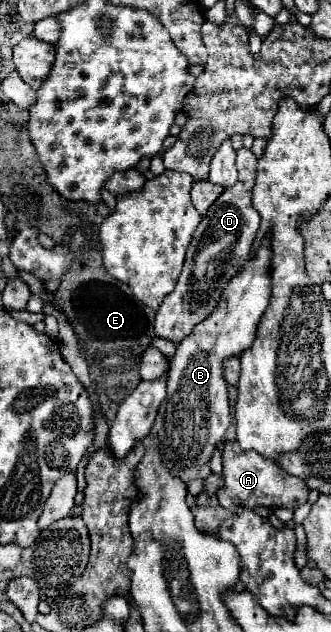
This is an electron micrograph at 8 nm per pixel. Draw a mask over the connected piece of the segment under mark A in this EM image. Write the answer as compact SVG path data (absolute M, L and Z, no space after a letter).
M224 441L222 449L222 487L218 489L218 501L228 511L238 511L238 507L286 507L296 509L308 501L308 485L290 473L286 473L282 467L278 467L276 461L266 459L258 455L256 451L242 451L238 441Z

